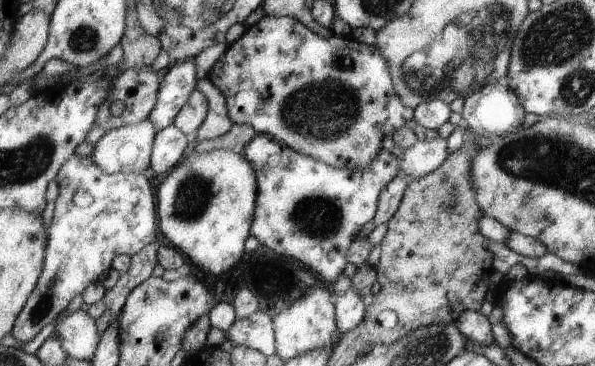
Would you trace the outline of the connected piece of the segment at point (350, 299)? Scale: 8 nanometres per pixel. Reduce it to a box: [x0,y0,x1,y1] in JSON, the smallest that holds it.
[337,287,368,334]

